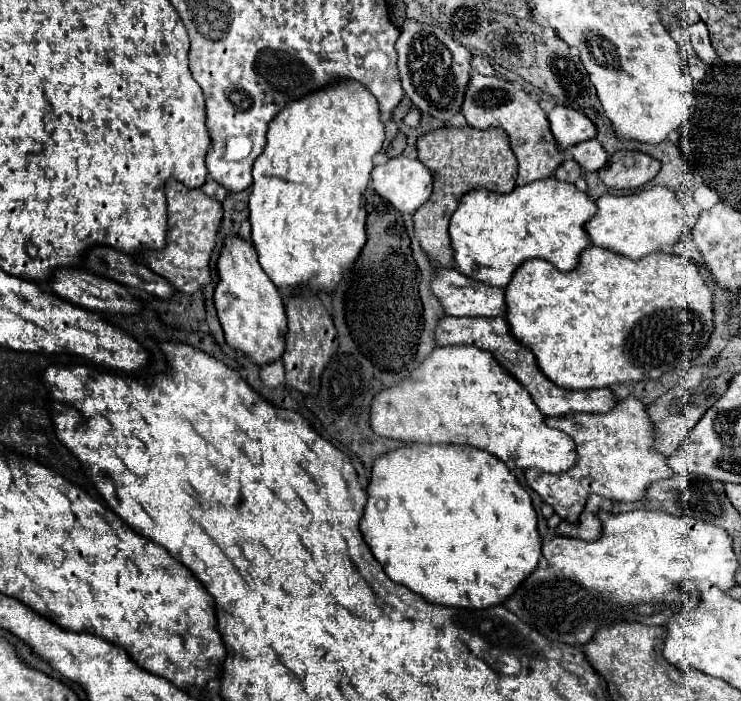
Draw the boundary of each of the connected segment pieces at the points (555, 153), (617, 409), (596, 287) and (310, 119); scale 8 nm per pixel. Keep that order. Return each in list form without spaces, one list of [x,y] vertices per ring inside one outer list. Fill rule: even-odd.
[[[479,73],[471,75],[471,85],[467,87],[467,97],[463,101],[463,115],[471,127],[503,127],[509,133],[513,153],[519,161],[517,185],[527,185],[537,179],[547,179],[563,163],[565,155],[549,129],[549,121],[539,103],[527,95],[523,89],[499,77],[485,77]]]
[[[635,397],[617,401],[609,413],[571,413],[567,417],[545,417],[547,427],[565,431],[577,445],[577,463],[563,473],[543,473],[535,469],[525,471],[527,485],[549,503],[555,513],[569,521],[579,523],[583,501],[587,493],[597,493],[611,501],[639,501],[647,485],[659,479],[667,479],[673,471],[667,467],[667,459],[651,449],[655,427],[647,417],[645,405]]]
[[[587,247],[581,251],[579,255],[579,265],[577,269],[569,271],[569,273],[561,273],[559,269],[555,269],[551,263],[547,263],[545,259],[529,259],[523,265],[517,267],[517,271],[513,273],[509,285],[505,287],[505,303],[507,303],[507,313],[505,319],[509,323],[511,335],[525,345],[537,359],[537,365],[541,369],[541,373],[551,379],[555,385],[563,387],[563,389],[601,389],[601,387],[611,387],[615,383],[627,383],[627,381],[645,381],[645,379],[659,379],[663,373],[671,371],[673,367],[681,365],[681,363],[689,363],[693,359],[699,357],[699,353],[703,351],[703,347],[709,341],[709,335],[713,331],[713,309],[711,309],[711,291],[707,289],[703,277],[699,275],[697,265],[693,265],[691,261],[679,257],[679,255],[667,255],[667,253],[651,253],[645,255],[639,261],[631,261],[625,259],[623,255],[617,255],[613,251],[601,249],[601,247]]]
[[[339,79],[337,83],[327,85],[319,91],[315,91],[315,93],[307,93],[305,97],[285,105],[285,109],[281,109],[275,115],[275,119],[271,119],[265,149],[253,163],[253,185],[251,185],[251,197],[249,197],[249,209],[251,209],[249,221],[251,221],[251,239],[253,239],[253,245],[259,253],[259,263],[283,295],[297,293],[299,285],[309,287],[311,291],[319,291],[319,289],[331,291],[331,285],[337,285],[341,281],[343,269],[347,269],[347,265],[351,265],[351,261],[355,261],[355,255],[359,255],[359,251],[363,249],[363,245],[365,245],[365,217],[367,217],[365,203],[363,203],[363,193],[367,189],[369,173],[373,169],[373,157],[381,151],[383,139],[385,139],[385,125],[381,121],[379,101],[361,83],[355,83],[351,79]]]

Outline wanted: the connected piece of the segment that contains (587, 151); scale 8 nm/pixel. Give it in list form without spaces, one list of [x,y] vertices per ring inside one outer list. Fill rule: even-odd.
[[[597,139],[573,145],[571,155],[585,171],[599,171],[603,165],[607,165],[607,153]]]

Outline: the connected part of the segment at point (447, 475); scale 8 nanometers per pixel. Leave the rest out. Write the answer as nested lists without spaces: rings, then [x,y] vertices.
[[[411,443],[403,445],[399,449],[387,451],[385,455],[377,457],[373,461],[371,469],[371,481],[369,481],[369,493],[367,493],[367,505],[363,511],[363,519],[359,523],[361,535],[365,543],[371,547],[375,559],[383,565],[385,573],[395,581],[407,585],[411,591],[423,595],[431,603],[441,603],[441,605],[451,605],[451,607],[465,607],[465,609],[485,609],[491,605],[503,603],[523,581],[527,573],[535,571],[535,565],[541,559],[541,537],[537,531],[537,515],[531,505],[529,493],[519,485],[519,481],[513,477],[509,467],[499,461],[495,455],[485,453],[483,449],[477,447],[467,447],[467,445],[427,445],[427,443]]]

